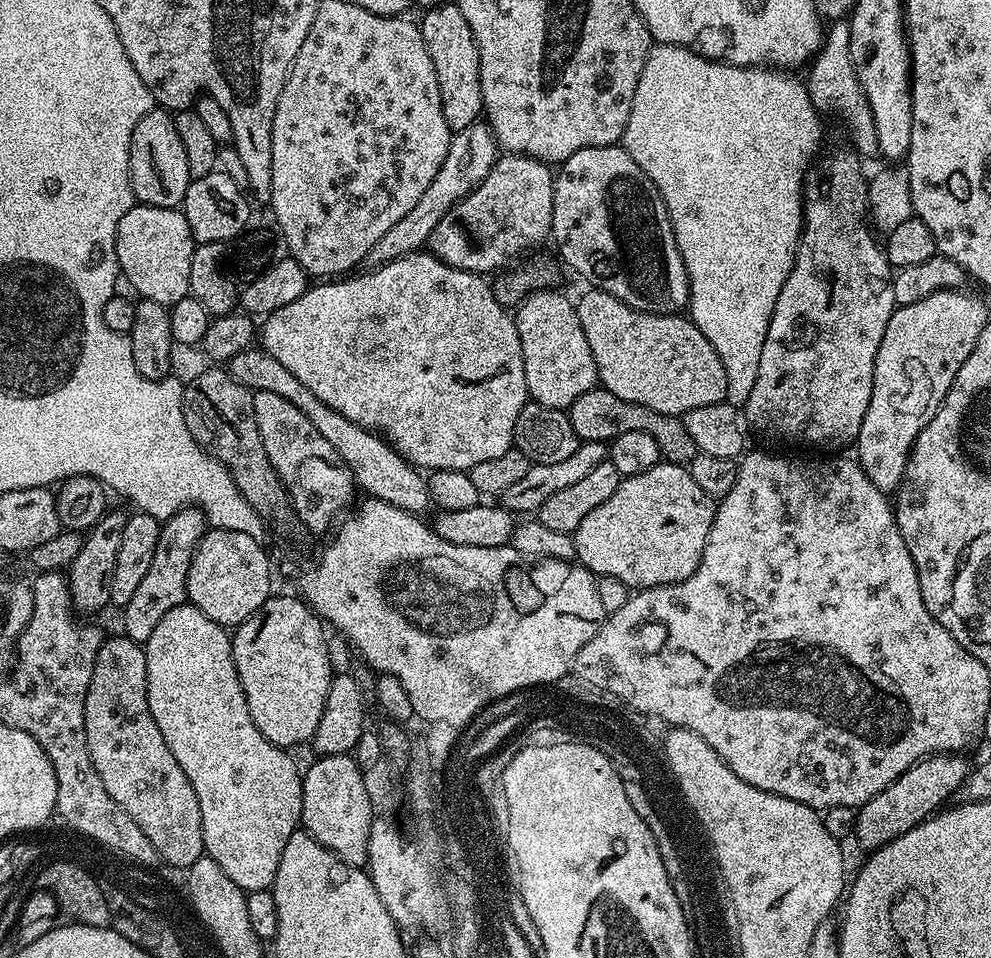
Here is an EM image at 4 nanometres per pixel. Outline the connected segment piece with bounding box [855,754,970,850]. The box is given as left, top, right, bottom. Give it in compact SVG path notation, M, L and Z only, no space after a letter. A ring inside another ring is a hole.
M937 754L925 756L910 770L906 770L886 790L860 805L856 816L856 840L864 850L875 850L889 844L906 830L914 830L923 820L941 811L942 805L959 793L960 785L967 778L970 764L960 754Z

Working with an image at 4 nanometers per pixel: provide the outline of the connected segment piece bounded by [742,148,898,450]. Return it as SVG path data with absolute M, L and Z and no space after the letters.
M844 148L826 152L815 161L814 167L809 171L804 181L804 228L800 231L796 261L778 294L778 302L774 306L774 314L770 318L770 326L766 330L766 342L762 346L762 359L758 361L758 379L754 382L754 390L750 390L750 398L742 406L742 416L749 429L752 427L754 431L761 432L764 436L773 436L776 440L789 440L792 444L805 444L808 448L844 450L847 444L848 447L855 445L858 430L862 426L862 418L866 418L866 406L870 406L874 362L878 354L878 346L886 332L887 323L890 322L898 305L894 298L894 286L892 285L894 269L888 262L885 249L881 245L880 248L876 245L876 240L872 237L873 229L866 219L869 215L869 181L866 179L866 175L864 176L863 166L860 165L861 157L855 151L847 152Z

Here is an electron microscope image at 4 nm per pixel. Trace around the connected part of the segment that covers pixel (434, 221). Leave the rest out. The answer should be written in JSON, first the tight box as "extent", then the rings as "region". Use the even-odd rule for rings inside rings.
{"extent":[364,122,497,269],"region":[[[477,122],[466,126],[466,130],[455,133],[448,147],[446,162],[442,162],[438,174],[434,174],[434,182],[426,186],[418,203],[400,221],[394,222],[394,226],[390,226],[390,230],[386,230],[386,234],[374,242],[374,246],[370,246],[364,264],[369,269],[374,269],[411,252],[421,251],[427,245],[430,234],[434,234],[434,226],[438,226],[438,222],[442,222],[442,218],[457,202],[471,194],[488,177],[497,159],[496,136],[487,123]]]}

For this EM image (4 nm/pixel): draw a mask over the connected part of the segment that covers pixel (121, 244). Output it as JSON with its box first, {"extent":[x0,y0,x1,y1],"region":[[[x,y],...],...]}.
{"extent":[116,203,197,306],"region":[[[137,203],[118,222],[116,253],[123,279],[139,299],[171,306],[189,295],[190,258],[197,243],[192,238],[190,222],[180,208],[159,208]]]}

